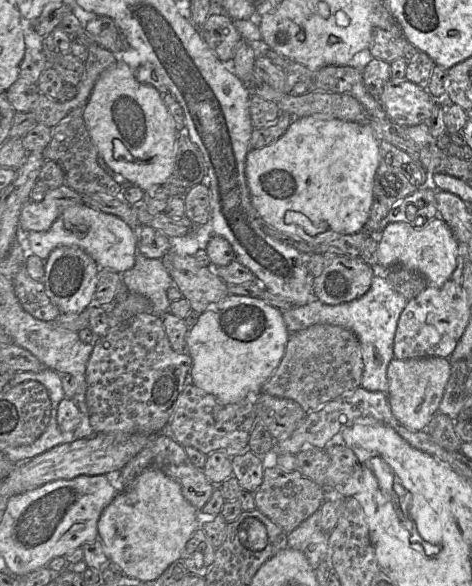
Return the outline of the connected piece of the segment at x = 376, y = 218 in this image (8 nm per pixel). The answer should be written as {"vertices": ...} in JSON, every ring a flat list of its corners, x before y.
{"vertices":[[381,140,379,143,379,153,380,162,374,176,372,191,373,203,369,218,363,227,363,230,369,233,378,232,381,221,392,207,405,197,424,187,434,187,434,174,429,174,419,162,414,160,403,150,385,140]]}

